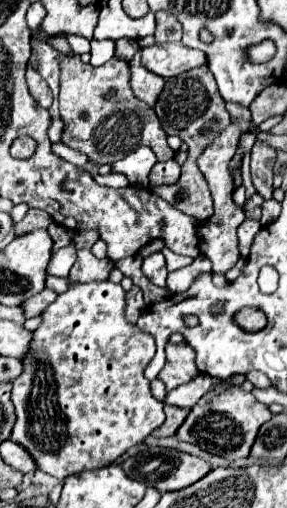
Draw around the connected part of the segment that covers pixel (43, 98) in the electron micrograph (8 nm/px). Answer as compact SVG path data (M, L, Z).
M31 66L27 68L27 84L29 84L29 92L31 92L31 96L37 100L37 104L43 106L43 108L51 108L51 104L53 104L51 88L49 88L47 82L41 78L41 74L35 72Z

